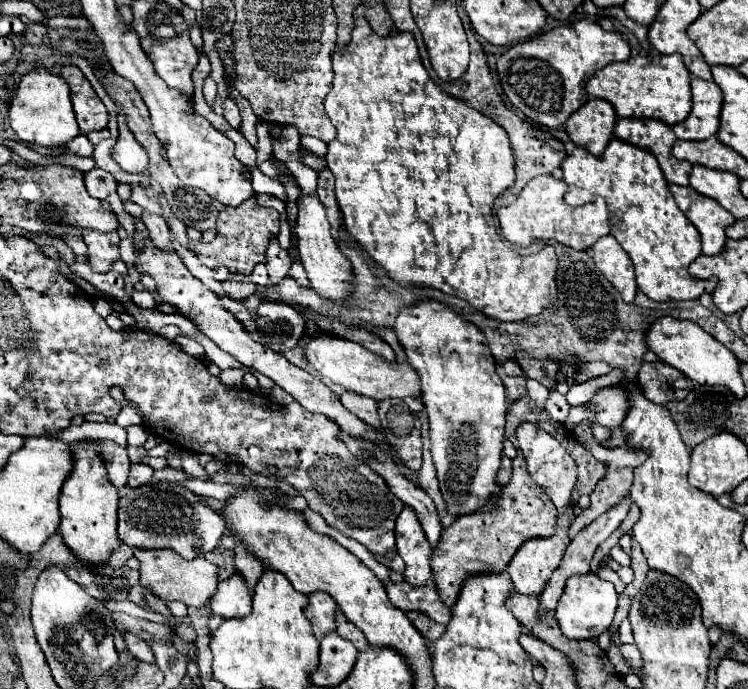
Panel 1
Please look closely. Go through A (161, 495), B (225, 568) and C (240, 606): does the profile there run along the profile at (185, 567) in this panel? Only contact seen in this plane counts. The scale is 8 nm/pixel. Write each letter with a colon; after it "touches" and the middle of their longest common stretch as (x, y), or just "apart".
A: touches (170, 549)
B: touches (215, 567)
C: touches (214, 593)

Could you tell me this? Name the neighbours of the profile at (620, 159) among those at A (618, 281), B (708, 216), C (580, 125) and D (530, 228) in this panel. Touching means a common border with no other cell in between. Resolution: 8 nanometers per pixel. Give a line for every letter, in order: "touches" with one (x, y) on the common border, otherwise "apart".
A: touches (628, 257)
B: touches (685, 216)
C: touches (593, 153)
D: touches (587, 203)

